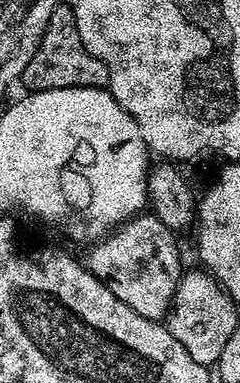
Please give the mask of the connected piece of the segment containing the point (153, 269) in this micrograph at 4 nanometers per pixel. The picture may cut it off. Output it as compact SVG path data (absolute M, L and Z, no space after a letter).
M138 214L90 247L93 249L89 252L87 267L95 278L109 287L119 302L131 306L135 314L161 322L168 317L183 275L177 240L178 237L163 226L157 216Z

